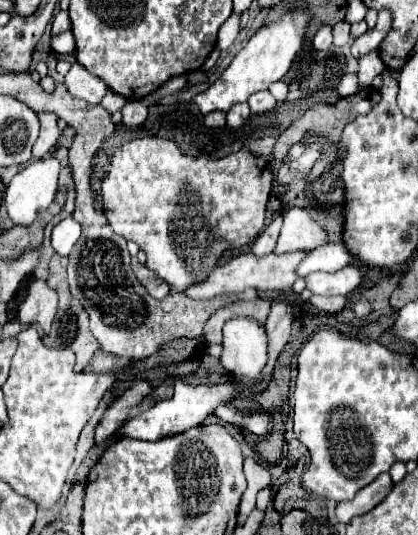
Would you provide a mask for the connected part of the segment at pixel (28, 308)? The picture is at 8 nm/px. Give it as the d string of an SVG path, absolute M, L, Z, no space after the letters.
M34 279L28 285L26 299L20 305L18 319L24 325L36 325L44 333L48 333L50 325L52 325L52 321L56 317L56 309L58 309L58 295L56 295L56 291L50 289L46 281Z

